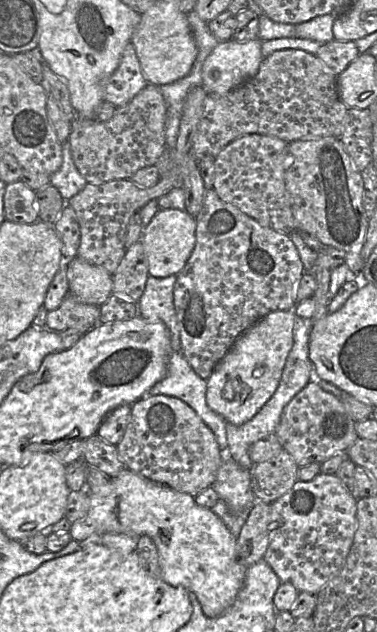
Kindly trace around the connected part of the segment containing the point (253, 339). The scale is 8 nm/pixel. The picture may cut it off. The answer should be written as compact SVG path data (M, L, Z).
M294 310L271 312L243 332L206 380L206 402L226 423L242 425L253 418L276 391L293 345Z

